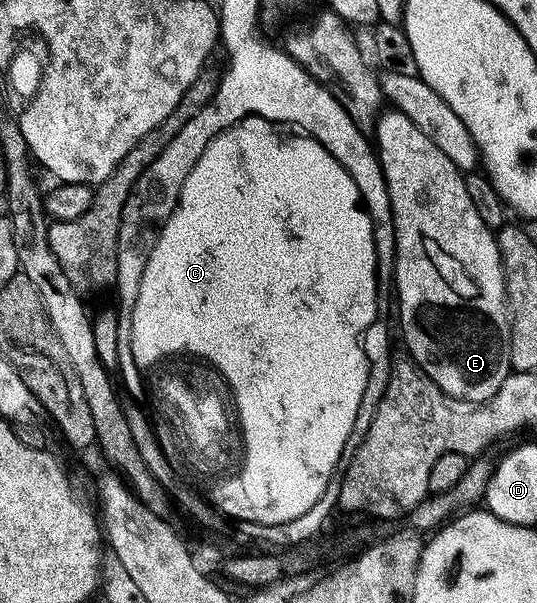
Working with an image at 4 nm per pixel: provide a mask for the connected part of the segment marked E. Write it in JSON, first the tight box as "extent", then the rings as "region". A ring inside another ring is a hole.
{"extent":[374,107,512,403],"region":[[[388,107],[381,112],[376,119],[374,126],[374,148],[377,157],[380,158],[380,166],[386,179],[386,187],[390,195],[390,207],[394,215],[394,231],[396,232],[396,283],[394,286],[394,297],[398,302],[400,300],[400,333],[404,336],[404,345],[408,348],[407,356],[420,366],[422,372],[441,389],[446,396],[454,401],[461,403],[477,403],[476,401],[488,401],[497,396],[502,387],[502,383],[508,378],[512,369],[510,363],[510,321],[508,320],[508,296],[504,286],[504,268],[500,262],[500,252],[496,246],[496,234],[484,222],[482,214],[476,210],[476,201],[472,198],[472,193],[468,190],[468,185],[464,182],[465,174],[406,115],[402,115],[396,109]]]}

